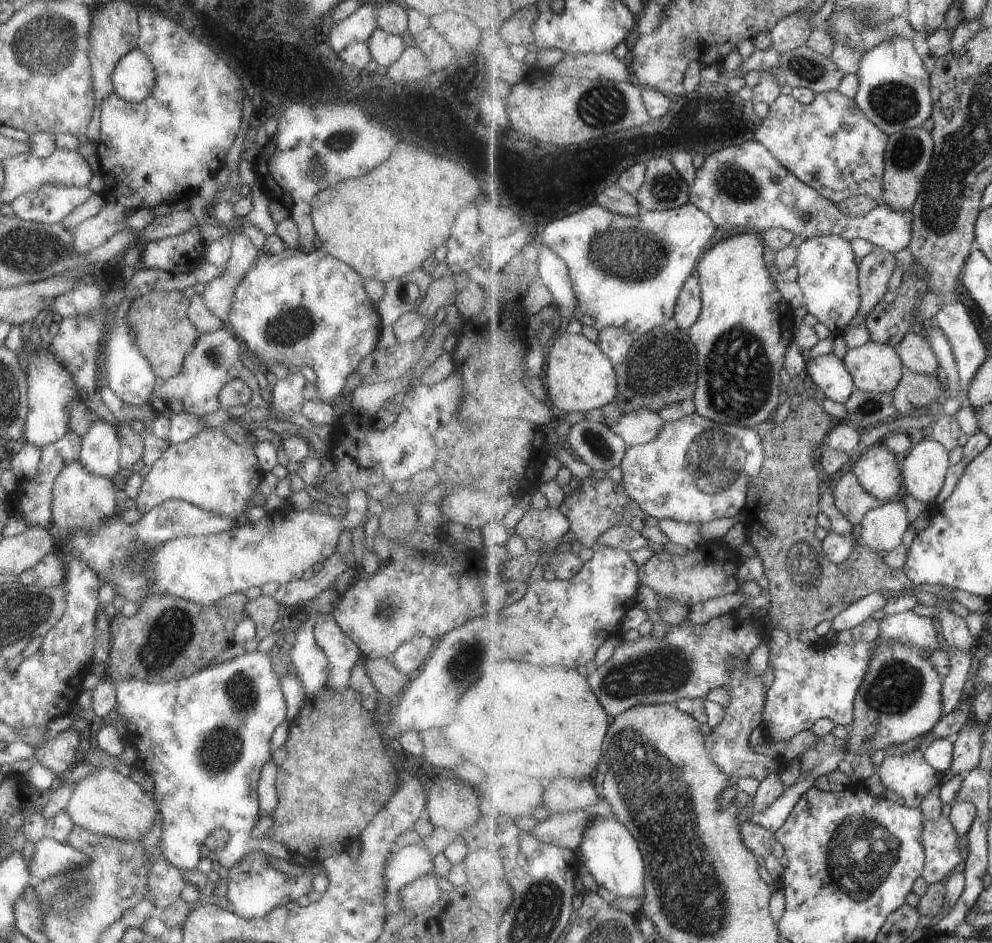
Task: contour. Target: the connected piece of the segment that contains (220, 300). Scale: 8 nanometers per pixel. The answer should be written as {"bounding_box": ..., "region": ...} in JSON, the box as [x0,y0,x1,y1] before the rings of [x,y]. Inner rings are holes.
{"bounding_box":[201,232,257,326],"region":[[[243,232],[235,234],[228,259],[224,262],[225,268],[214,279],[206,282],[204,290],[201,290],[202,303],[225,326],[235,287],[245,276],[256,253],[257,249]]]}

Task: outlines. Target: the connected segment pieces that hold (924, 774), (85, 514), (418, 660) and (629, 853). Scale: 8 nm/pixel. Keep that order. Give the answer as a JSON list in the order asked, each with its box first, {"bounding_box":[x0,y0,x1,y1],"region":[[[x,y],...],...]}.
[{"bounding_box":[877,749,939,808],"region":[[[923,749],[885,756],[877,773],[882,784],[894,791],[909,808],[919,808],[923,798],[939,784],[938,771],[929,765]]]},{"bounding_box":[50,461,116,536],"region":[[[77,461],[66,464],[52,484],[50,520],[52,536],[58,531],[80,531],[116,514],[115,488],[111,479],[91,476]]]},{"bounding_box":[389,635,435,676],"region":[[[413,635],[393,651],[393,658],[389,662],[397,671],[411,676],[423,664],[434,644],[435,640],[430,636]]]},{"bounding_box":[582,816,647,900],"region":[[[597,816],[593,824],[585,830],[582,853],[583,869],[593,876],[598,885],[613,893],[617,899],[633,898],[645,900],[647,880],[645,880],[644,853],[637,843],[636,837],[625,828],[614,816]]]}]

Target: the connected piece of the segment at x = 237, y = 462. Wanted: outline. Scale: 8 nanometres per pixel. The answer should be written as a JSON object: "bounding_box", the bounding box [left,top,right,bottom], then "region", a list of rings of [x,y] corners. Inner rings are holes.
{"bounding_box":[133,427,264,520],"region":[[[207,427],[183,442],[168,444],[142,477],[139,492],[133,498],[135,508],[144,513],[166,500],[181,499],[207,512],[236,520],[249,507],[250,495],[257,492],[257,483],[264,474],[253,452],[255,442],[252,432],[248,432],[245,441],[236,443],[220,427]]]}

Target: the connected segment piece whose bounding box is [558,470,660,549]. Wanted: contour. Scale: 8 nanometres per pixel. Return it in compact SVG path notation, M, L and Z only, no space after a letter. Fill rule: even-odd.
M593 471L593 480L585 480L581 487L564 498L558 510L569 518L571 532L575 534L582 547L591 549L595 543L606 540L606 533L613 526L629 526L633 530L641 531L647 526L657 528L660 521L641 509L632 497L625 492L622 482L613 482L607 472Z

